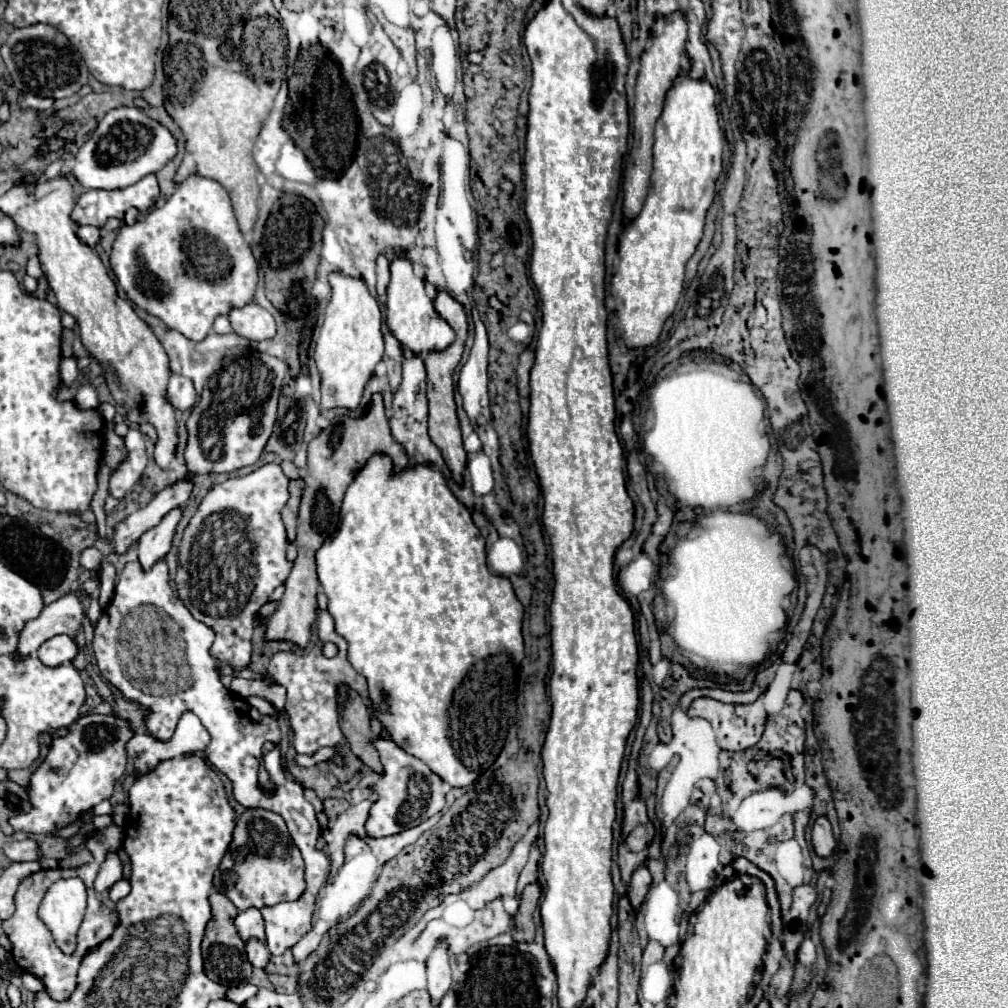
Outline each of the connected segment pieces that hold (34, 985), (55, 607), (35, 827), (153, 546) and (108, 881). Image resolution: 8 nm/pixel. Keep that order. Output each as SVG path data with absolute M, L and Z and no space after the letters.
M24 972L22 974L21 980L23 986L33 993L39 992L40 990L44 989L42 981L28 972Z
M66 594L58 602L46 606L38 618L26 622L24 630L20 632L16 658L24 660L38 652L40 644L50 640L56 634L74 636L84 620L84 606L82 600L74 594Z
M90 714L90 716L78 718L70 726L66 736L52 738L50 750L48 750L44 762L32 772L30 782L26 786L26 794L28 794L28 802L30 802L32 810L26 812L26 814L12 816L10 818L12 828L16 832L24 832L24 834L50 834L50 836L56 836L58 828L68 826L72 822L78 822L96 804L110 798L112 792L114 792L114 782L126 770L126 748L124 746L130 740L130 734L132 734L132 728L130 728L130 724L126 720L122 720L118 716Z
M180 508L172 510L170 514L166 514L166 518L162 518L162 522L158 526L148 530L138 540L138 562L140 562L142 570L150 570L158 562L158 558L162 560L168 554L180 514L182 514Z
M108 854L108 858L106 858L106 862L94 882L94 890L104 892L104 890L112 888L120 878L122 878L122 864L118 860L118 854Z

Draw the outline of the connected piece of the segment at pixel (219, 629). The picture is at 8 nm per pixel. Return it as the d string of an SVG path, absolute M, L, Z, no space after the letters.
M264 464L246 476L228 478L226 482L216 484L204 496L202 504L186 526L178 548L178 570L174 578L178 596L196 620L214 630L216 640L210 648L212 656L228 662L234 670L244 670L250 664L250 638L258 620L258 610L268 602L274 588L278 588L292 570L292 562L286 558L286 528L280 516L286 502L288 478L278 464Z

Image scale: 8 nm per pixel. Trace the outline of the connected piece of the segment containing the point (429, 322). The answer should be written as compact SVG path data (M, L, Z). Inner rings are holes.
M394 258L390 262L392 280L388 286L386 300L386 324L392 336L400 342L402 350L410 350L412 354L446 350L454 342L454 330L442 322L442 318L434 310L434 302L424 292L424 280L418 278L412 270L412 262L406 258Z

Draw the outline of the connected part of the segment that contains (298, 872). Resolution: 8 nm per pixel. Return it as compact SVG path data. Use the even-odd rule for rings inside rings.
M248 808L236 818L232 842L214 872L214 888L224 892L238 910L250 906L274 906L284 900L294 900L304 890L304 866L300 850L288 834L284 820L262 808Z

